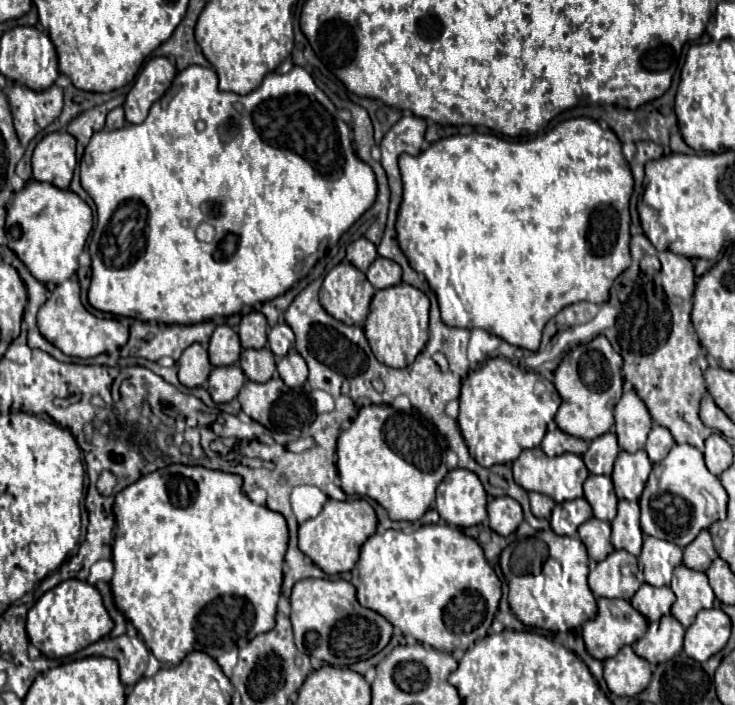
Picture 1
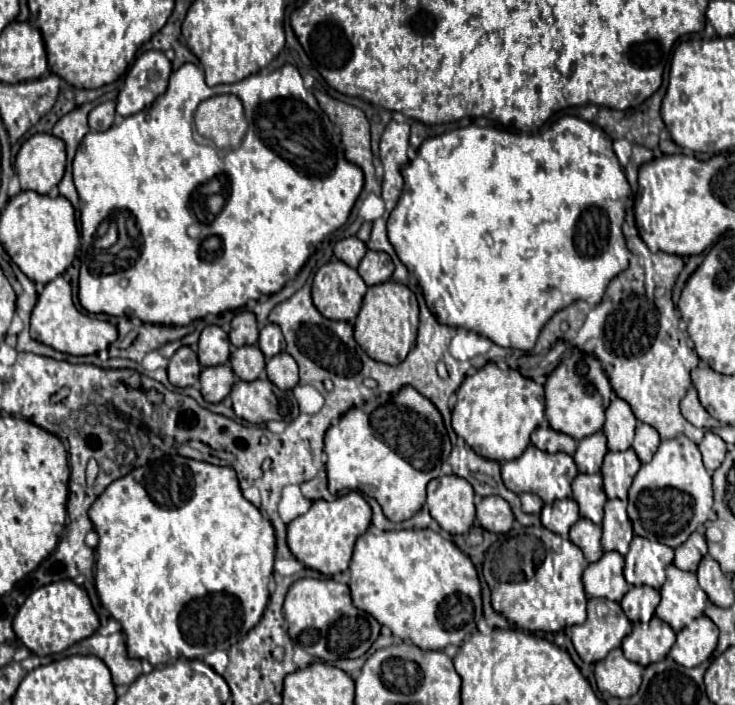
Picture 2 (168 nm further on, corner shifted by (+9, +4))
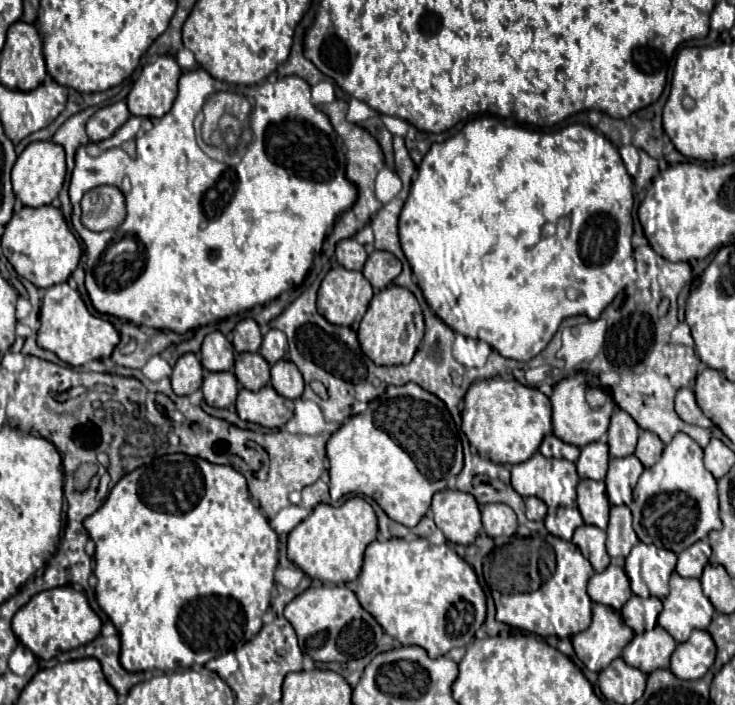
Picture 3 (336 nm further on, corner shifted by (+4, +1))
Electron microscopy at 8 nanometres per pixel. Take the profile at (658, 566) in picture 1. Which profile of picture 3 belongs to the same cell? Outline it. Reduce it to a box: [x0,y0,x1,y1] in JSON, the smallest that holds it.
[624,543,676,599]

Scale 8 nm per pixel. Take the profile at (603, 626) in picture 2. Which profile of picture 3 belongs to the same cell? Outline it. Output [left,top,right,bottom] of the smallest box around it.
[572,605,634,671]

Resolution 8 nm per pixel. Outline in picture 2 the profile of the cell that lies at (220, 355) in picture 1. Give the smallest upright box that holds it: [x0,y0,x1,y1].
[199,326,229,366]

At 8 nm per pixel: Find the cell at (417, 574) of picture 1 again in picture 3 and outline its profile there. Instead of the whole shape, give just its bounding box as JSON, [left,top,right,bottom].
[356,537,486,657]

